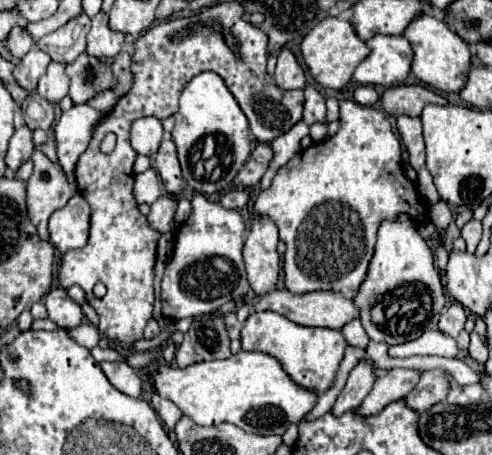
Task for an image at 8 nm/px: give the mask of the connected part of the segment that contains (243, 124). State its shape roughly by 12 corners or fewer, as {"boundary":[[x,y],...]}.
{"boundary":[[216,72],[180,96],[172,140],[184,182],[228,188],[248,160],[248,120]]}

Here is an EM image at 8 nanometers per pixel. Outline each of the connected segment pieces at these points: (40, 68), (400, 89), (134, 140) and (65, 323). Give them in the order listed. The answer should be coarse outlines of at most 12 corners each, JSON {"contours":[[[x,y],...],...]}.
{"contours":[[[32,48],[14,68],[24,90],[36,90],[50,56]],[[392,86],[382,94],[390,116],[420,116],[426,104],[448,104],[424,86]],[[144,116],[132,124],[130,144],[152,156],[160,146],[160,120]],[[52,288],[44,304],[60,328],[82,322],[80,306],[64,288]]]}

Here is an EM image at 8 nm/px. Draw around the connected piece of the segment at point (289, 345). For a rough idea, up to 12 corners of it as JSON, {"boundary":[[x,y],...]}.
{"boundary":[[252,312],[242,350],[274,356],[298,386],[332,386],[340,330]]}

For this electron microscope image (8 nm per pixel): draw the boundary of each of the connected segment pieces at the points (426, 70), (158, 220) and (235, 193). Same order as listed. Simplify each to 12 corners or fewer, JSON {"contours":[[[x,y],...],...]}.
{"contours":[[[422,14],[404,30],[412,74],[460,92],[470,46],[448,24]],[[160,196],[146,216],[162,234],[172,230],[178,200]],[[232,190],[220,198],[224,208],[244,208],[248,190]]]}

